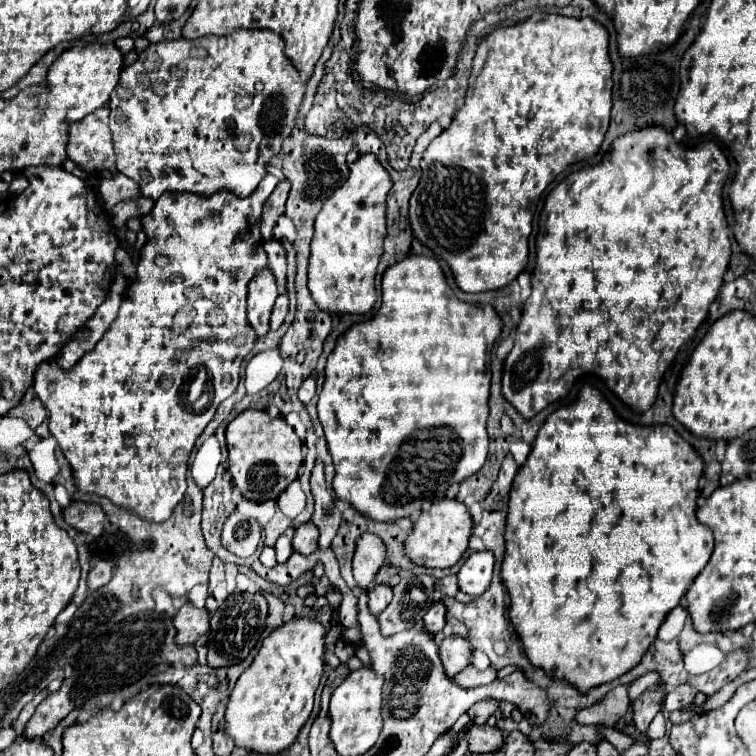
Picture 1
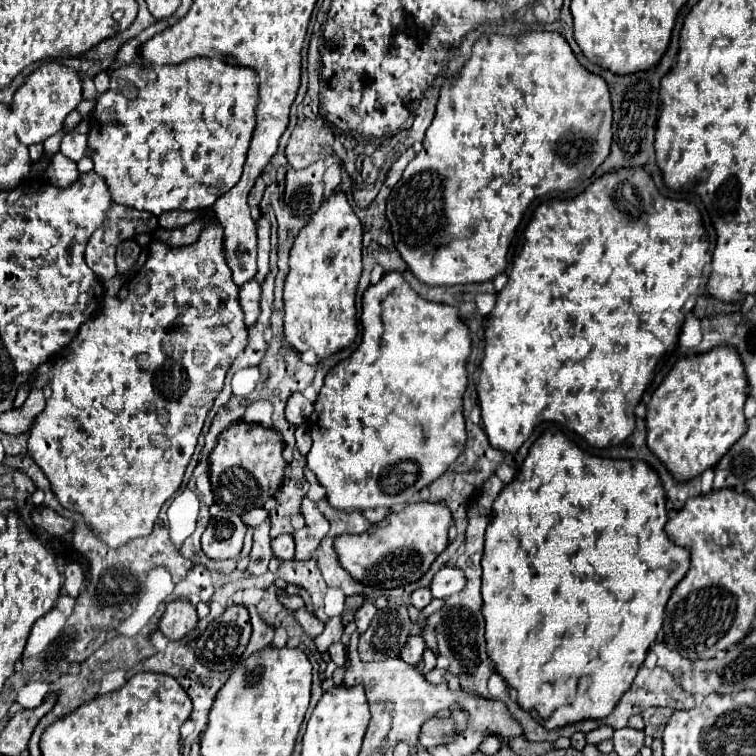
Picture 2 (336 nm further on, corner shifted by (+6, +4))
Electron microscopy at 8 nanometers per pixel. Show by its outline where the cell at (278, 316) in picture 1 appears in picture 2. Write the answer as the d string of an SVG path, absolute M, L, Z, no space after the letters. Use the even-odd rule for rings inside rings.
M247 281L245 285L239 287L239 301L245 311L247 327L251 327L259 315L259 297L261 297L261 287L257 281Z

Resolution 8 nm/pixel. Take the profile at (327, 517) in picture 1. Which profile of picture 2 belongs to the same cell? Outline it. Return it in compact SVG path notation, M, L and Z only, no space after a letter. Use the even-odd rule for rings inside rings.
M305 497L301 503L301 513L305 517L305 527L293 533L293 539L295 539L295 557L293 559L295 561L311 559L313 551L317 549L317 545L329 531L329 521L321 515L315 501Z

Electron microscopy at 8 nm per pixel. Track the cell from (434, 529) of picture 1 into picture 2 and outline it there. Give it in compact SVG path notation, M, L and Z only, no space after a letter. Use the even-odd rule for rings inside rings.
M413 503L399 513L389 513L381 523L359 535L335 537L337 557L347 573L367 587L393 589L419 581L447 547L447 531L453 525L451 511L441 503Z

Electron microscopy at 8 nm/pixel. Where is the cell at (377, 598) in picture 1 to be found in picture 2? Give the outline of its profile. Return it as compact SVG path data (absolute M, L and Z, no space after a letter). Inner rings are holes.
M365 601L361 605L361 609L355 613L355 625L357 625L359 633L367 631L367 627L371 625L371 619L375 617L375 613L377 613L377 609L375 609L375 605L371 601Z

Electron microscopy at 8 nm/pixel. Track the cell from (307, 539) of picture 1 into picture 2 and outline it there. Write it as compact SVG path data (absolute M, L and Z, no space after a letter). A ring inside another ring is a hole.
M279 535L271 541L271 551L273 555L279 559L279 561L289 561L293 559L293 553L295 553L295 543L293 543L293 537L291 535Z

